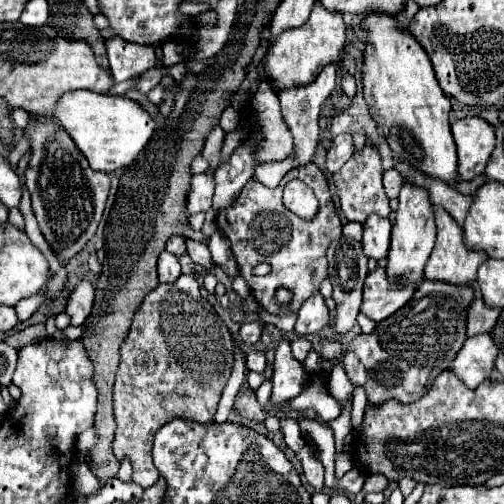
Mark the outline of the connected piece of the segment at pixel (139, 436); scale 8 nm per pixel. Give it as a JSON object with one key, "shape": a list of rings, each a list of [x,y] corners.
{"shape":[[[193,274],[179,276],[173,284],[159,284],[151,294],[145,296],[141,308],[133,316],[133,324],[121,344],[121,364],[117,368],[113,384],[113,414],[117,422],[117,432],[113,440],[113,452],[121,460],[123,456],[131,458],[133,464],[133,482],[149,488],[157,482],[159,474],[153,466],[151,446],[155,432],[169,420],[183,416],[197,422],[211,422],[221,400],[221,392],[233,370],[233,348],[235,340],[217,316],[211,302],[201,296],[197,278]]]}

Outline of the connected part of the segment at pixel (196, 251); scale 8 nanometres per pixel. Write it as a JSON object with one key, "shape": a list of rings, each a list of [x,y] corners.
{"shape":[[[187,238],[187,240],[185,240],[185,246],[187,246],[187,254],[191,256],[191,260],[193,260],[195,264],[201,264],[201,266],[205,266],[205,268],[211,268],[213,260],[211,260],[211,254],[209,254],[207,244],[195,242],[195,240]]]}

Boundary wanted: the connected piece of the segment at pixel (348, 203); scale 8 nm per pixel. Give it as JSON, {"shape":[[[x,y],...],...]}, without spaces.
{"shape":[[[365,146],[363,152],[355,152],[353,158],[333,176],[335,186],[339,188],[341,210],[345,212],[347,220],[365,222],[369,214],[379,214],[381,218],[387,218],[391,214],[389,198],[387,198],[387,194],[383,190],[381,178],[383,178],[383,168],[381,168],[379,154],[377,154],[377,150],[373,146]]]}

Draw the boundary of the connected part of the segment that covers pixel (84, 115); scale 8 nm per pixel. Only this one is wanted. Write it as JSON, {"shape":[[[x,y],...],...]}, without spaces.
{"shape":[[[89,90],[63,94],[53,112],[53,120],[71,134],[77,148],[87,156],[91,168],[101,172],[113,172],[133,164],[155,132],[153,116],[137,100]]]}

